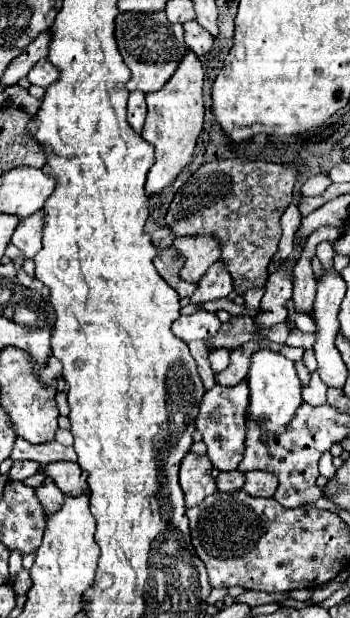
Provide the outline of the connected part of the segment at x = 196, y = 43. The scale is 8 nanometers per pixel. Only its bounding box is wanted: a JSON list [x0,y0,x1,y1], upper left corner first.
[184,22,214,56]

